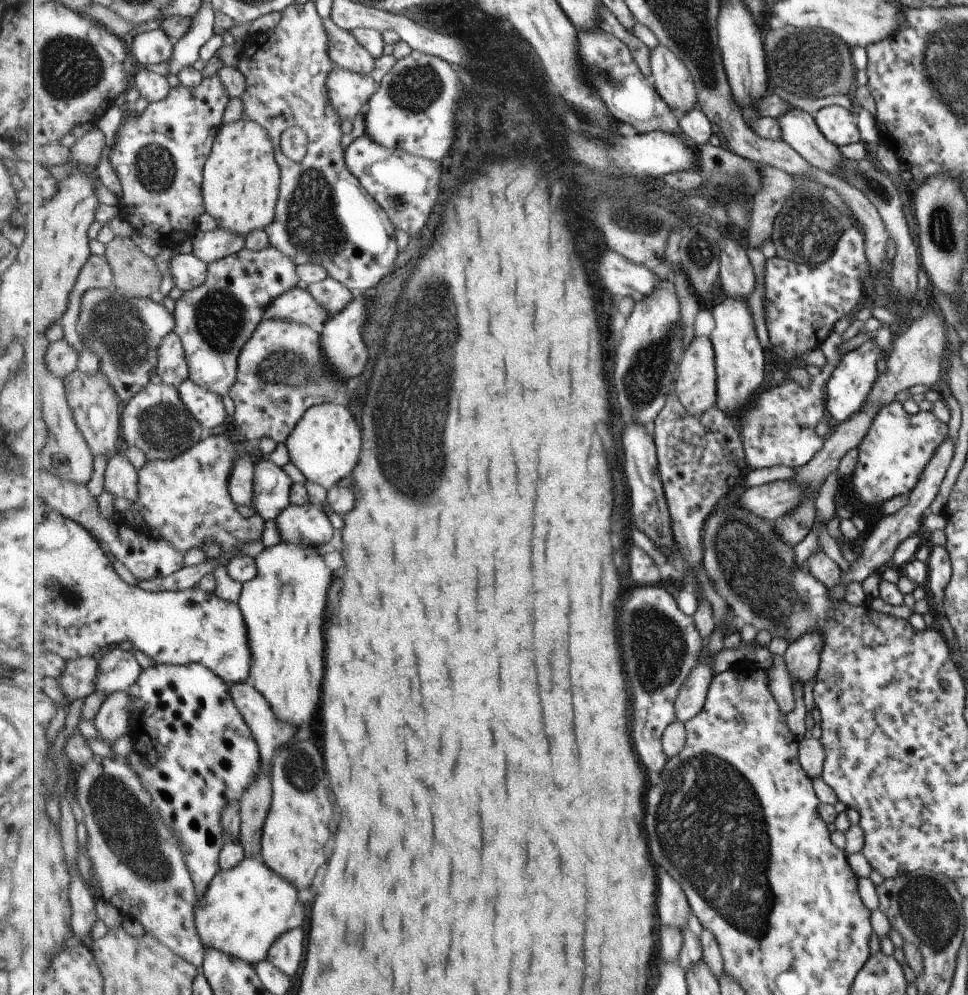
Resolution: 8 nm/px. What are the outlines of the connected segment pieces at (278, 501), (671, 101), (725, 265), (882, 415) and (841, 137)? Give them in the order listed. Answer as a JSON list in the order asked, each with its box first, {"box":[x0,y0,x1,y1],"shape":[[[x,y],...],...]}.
[{"box":[253,460,293,521],"shape":[[[271,460],[261,461],[256,465],[253,509],[262,521],[275,521],[292,504],[290,494],[293,485],[291,478]]]},{"box":[649,43,698,115],"shape":[[[659,43],[651,50],[649,60],[651,78],[658,93],[676,113],[681,111],[686,115],[698,107],[698,87],[683,59]]]},{"box":[719,238,756,299],"shape":[[[731,238],[722,239],[719,288],[725,297],[747,299],[755,290],[756,272],[748,252]]]},{"box":[851,401,947,506],"shape":[[[891,401],[873,417],[869,430],[856,448],[858,457],[851,480],[854,500],[877,506],[888,498],[904,495],[917,484],[935,449],[947,436],[947,424],[937,420],[931,411],[908,414],[901,404]]]},{"box":[811,105,860,148],"shape":[[[830,105],[820,108],[811,115],[825,140],[837,148],[860,141],[856,119],[844,107]]]}]

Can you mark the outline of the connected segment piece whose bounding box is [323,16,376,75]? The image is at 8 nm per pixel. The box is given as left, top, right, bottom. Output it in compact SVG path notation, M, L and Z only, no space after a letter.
M329 16L324 19L329 40L329 54L335 66L362 75L372 75L376 58L358 43L352 32L337 26Z

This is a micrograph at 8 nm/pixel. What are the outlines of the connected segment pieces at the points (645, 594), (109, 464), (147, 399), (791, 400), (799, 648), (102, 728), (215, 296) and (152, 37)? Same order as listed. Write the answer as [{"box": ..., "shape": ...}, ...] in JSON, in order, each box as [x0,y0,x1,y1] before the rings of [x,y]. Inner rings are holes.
[{"box":[619,585,703,774],"shape":[[[664,585],[637,588],[627,598],[627,604],[619,616],[623,658],[627,662],[627,676],[633,688],[635,750],[639,750],[645,766],[657,774],[663,774],[670,761],[663,752],[663,734],[669,724],[678,720],[676,702],[679,693],[699,664],[699,654],[703,648],[703,638],[693,616],[685,614],[679,608],[675,594],[669,594],[664,589]]]},{"box":[103,453,140,504],"shape":[[[124,453],[107,460],[103,473],[103,490],[115,498],[125,498],[136,504],[140,490],[138,470]]]},{"box":[122,381,206,461],"shape":[[[151,381],[131,402],[125,403],[122,418],[125,446],[139,447],[149,461],[163,461],[176,459],[201,442],[206,432],[180,394],[178,387]]]},{"box":[737,333,843,470],"shape":[[[837,333],[829,334],[825,340],[820,344],[819,348],[825,358],[825,365],[822,366],[817,376],[810,378],[810,385],[807,389],[803,389],[798,386],[793,380],[787,377],[786,382],[779,386],[764,392],[757,398],[755,408],[747,407],[747,410],[743,410],[739,414],[739,420],[737,423],[741,426],[741,436],[744,442],[746,450],[746,462],[749,466],[749,470],[755,468],[769,468],[769,466],[775,466],[775,464],[790,466],[794,468],[802,467],[810,461],[821,449],[823,440],[821,437],[815,436],[813,432],[813,426],[823,418],[823,402],[821,402],[821,384],[829,378],[829,375],[835,369],[835,365],[841,360],[843,354],[839,352],[839,346],[841,346],[843,339]]]},{"box":[784,629,822,686],"shape":[[[818,629],[813,633],[801,635],[788,645],[784,657],[792,685],[802,686],[809,680],[814,680],[821,647],[822,633]]]},{"box":[94,690,130,746],"shape":[[[129,690],[119,691],[105,698],[94,717],[99,739],[113,746],[121,737],[130,734]]]},{"box":[174,244,299,396],"shape":[[[268,244],[259,251],[243,249],[239,254],[208,265],[208,280],[184,296],[175,304],[177,326],[174,330],[180,337],[190,368],[190,378],[221,396],[230,394],[238,377],[238,360],[246,342],[264,319],[264,314],[288,290],[299,282],[298,264],[283,254],[276,246]]]},{"box":[129,28,175,68],"shape":[[[163,28],[139,33],[132,39],[129,51],[136,60],[136,68],[145,68],[149,64],[161,64],[170,60],[175,43]]]}]

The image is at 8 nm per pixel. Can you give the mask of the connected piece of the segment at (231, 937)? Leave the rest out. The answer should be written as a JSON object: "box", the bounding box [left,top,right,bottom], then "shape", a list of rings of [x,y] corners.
{"box":[195,853,305,966],"shape":[[[261,853],[246,857],[231,870],[221,868],[196,908],[195,922],[206,950],[217,949],[253,966],[268,960],[274,942],[305,920],[298,888],[274,873]]]}

